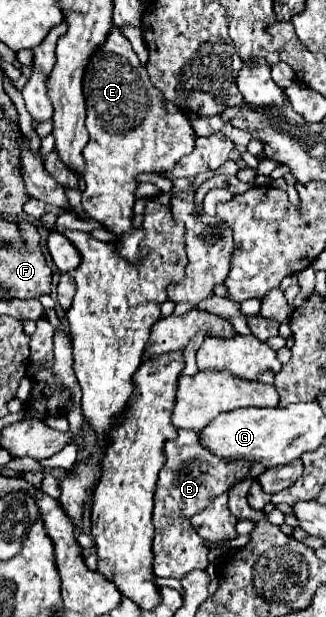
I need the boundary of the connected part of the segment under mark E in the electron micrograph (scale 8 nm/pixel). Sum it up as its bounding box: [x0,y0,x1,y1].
[83,25,195,265]

